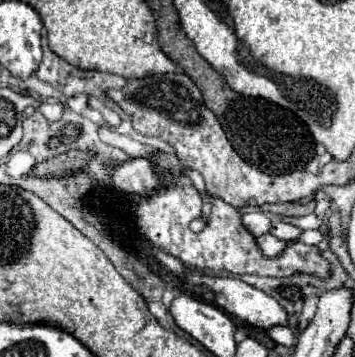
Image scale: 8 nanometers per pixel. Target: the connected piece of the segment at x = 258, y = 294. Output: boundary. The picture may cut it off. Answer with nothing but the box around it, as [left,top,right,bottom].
[189,270,289,330]

